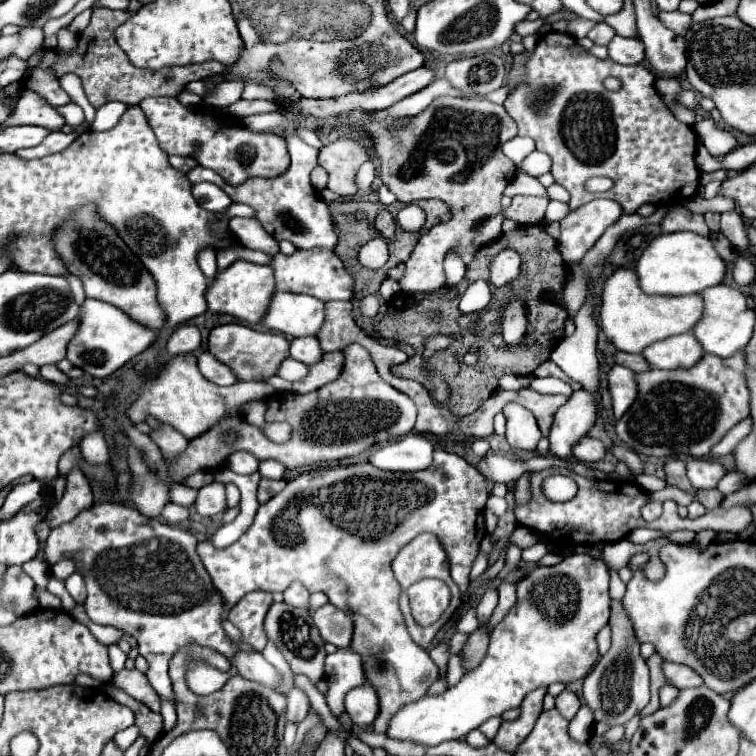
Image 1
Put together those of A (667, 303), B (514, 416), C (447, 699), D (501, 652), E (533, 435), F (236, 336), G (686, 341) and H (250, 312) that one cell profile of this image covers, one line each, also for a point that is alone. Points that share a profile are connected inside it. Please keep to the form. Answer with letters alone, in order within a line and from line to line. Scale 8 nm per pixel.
A
B E
C D
F
G
H

